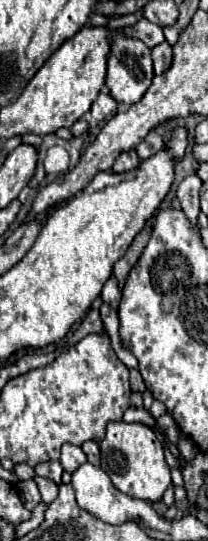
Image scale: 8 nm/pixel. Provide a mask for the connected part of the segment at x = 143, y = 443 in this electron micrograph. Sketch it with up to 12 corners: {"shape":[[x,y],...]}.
{"shape":[[111,422],[101,470],[123,494],[159,502],[171,486],[163,442]]}

